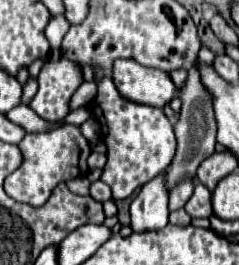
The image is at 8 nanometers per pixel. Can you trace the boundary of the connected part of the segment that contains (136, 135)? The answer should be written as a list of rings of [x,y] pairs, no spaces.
[[[109,75],[97,83],[97,97],[91,101],[91,113],[97,115],[101,125],[101,137],[107,145],[107,163],[103,167],[101,181],[113,191],[113,199],[127,199],[143,183],[161,173],[175,155],[175,135],[163,109],[133,103],[119,95]]]

